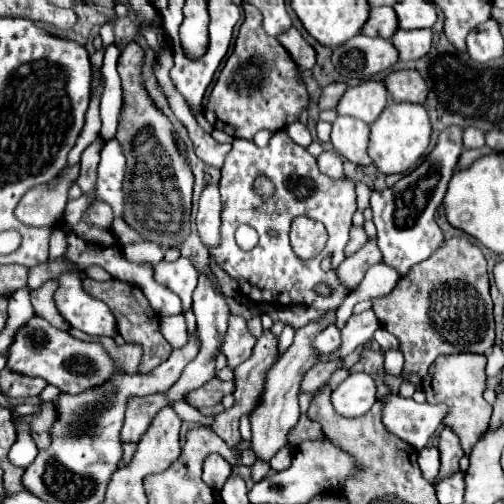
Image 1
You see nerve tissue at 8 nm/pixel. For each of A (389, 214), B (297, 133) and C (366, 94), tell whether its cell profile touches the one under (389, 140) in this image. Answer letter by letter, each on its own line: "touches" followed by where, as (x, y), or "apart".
A: touches (417, 163)
B: apart
C: touches (379, 115)

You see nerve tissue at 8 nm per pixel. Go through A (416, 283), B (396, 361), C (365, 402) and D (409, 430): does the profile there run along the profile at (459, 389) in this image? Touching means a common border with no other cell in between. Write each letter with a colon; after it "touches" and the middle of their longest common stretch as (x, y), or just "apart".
A: touches (451, 354)
B: apart
C: apart
D: touches (439, 404)

